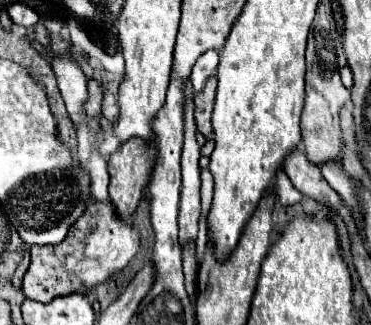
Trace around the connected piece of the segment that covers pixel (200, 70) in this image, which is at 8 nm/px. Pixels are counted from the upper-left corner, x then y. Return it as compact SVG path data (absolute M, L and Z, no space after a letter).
M207 51L207 53L203 53L203 57L199 57L199 61L195 63L195 69L193 69L195 93L201 93L207 79L217 75L217 67L219 67L219 53L217 51Z

